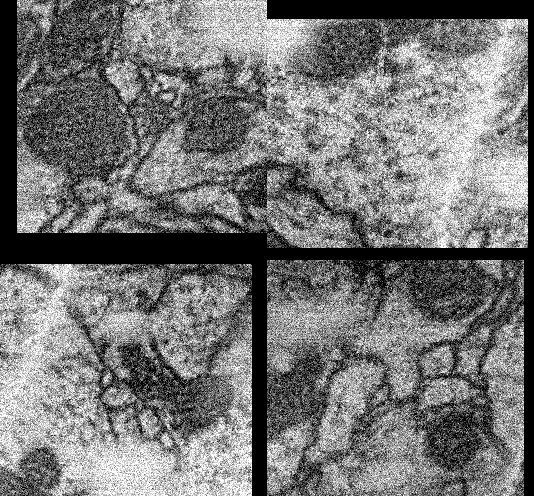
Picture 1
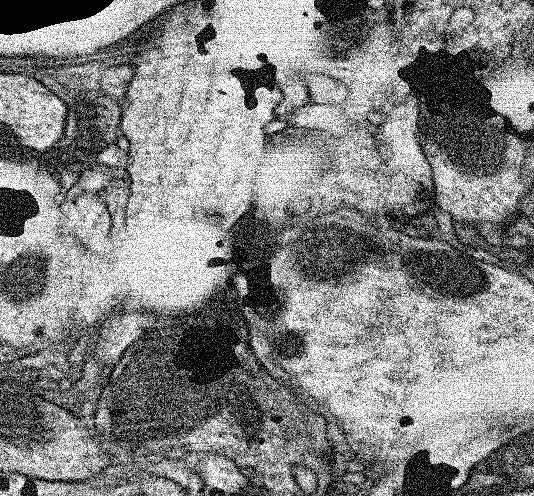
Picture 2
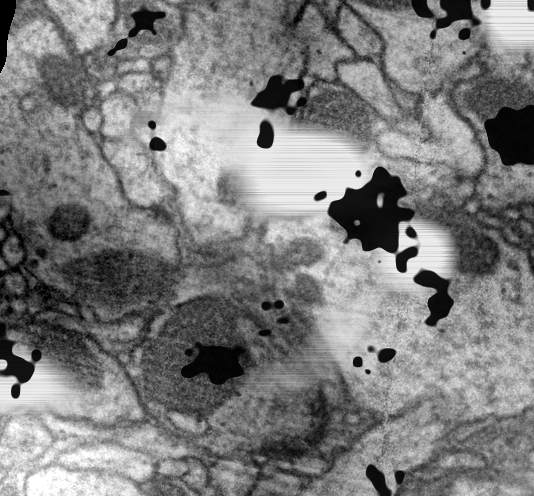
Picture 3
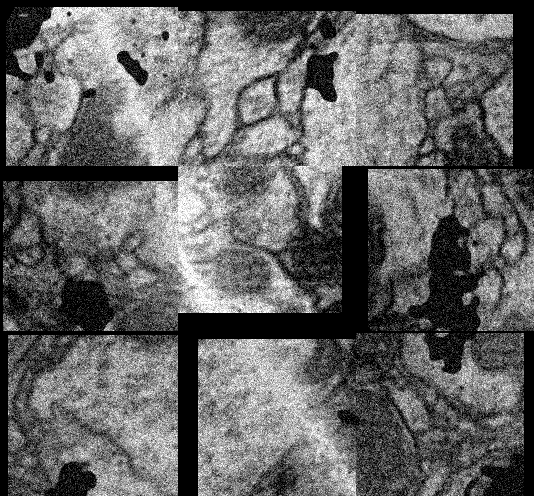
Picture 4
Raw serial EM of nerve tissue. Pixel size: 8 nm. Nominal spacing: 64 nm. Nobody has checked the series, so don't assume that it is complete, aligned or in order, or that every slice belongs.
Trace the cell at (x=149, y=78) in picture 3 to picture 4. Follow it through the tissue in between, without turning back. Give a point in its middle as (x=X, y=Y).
(x=496, y=203)

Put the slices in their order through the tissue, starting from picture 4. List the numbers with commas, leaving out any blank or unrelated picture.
4, 1, 2, 3

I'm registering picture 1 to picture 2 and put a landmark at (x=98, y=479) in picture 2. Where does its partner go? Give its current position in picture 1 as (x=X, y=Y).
(x=132, y=201)

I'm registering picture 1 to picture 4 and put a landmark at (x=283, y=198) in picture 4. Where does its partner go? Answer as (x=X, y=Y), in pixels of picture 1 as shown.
(x=489, y=460)

